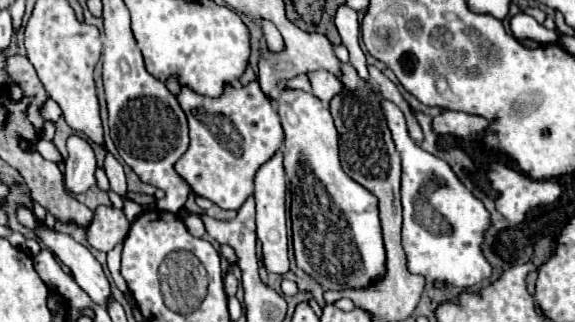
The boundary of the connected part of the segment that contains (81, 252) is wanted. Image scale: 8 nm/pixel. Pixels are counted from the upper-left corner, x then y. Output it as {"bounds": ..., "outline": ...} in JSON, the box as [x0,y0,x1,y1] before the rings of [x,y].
{"bounds":[17,204,111,306],"outline":[[[23,204],[17,206],[17,220],[19,220],[25,228],[33,230],[35,236],[37,236],[37,238],[39,238],[39,240],[41,240],[41,242],[43,242],[43,244],[45,244],[45,246],[47,246],[47,248],[49,248],[49,250],[51,250],[51,252],[53,252],[65,266],[69,266],[69,270],[71,270],[75,282],[77,282],[77,284],[91,296],[93,302],[105,306],[107,296],[111,294],[111,292],[109,292],[109,282],[107,282],[107,278],[105,278],[105,274],[103,274],[101,264],[93,258],[93,254],[91,254],[85,246],[77,244],[71,236],[67,236],[67,234],[63,234],[63,232],[59,232],[59,230],[47,226],[45,220],[39,220],[39,218],[33,214],[33,210],[27,208],[27,206],[23,206]]]}

